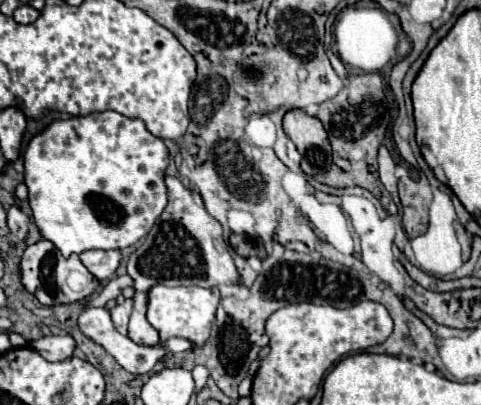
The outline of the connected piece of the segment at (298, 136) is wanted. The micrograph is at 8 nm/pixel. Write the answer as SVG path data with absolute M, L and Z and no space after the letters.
M290 109L284 115L284 133L294 141L302 155L302 171L306 175L324 173L332 165L328 133L318 117L302 109Z

